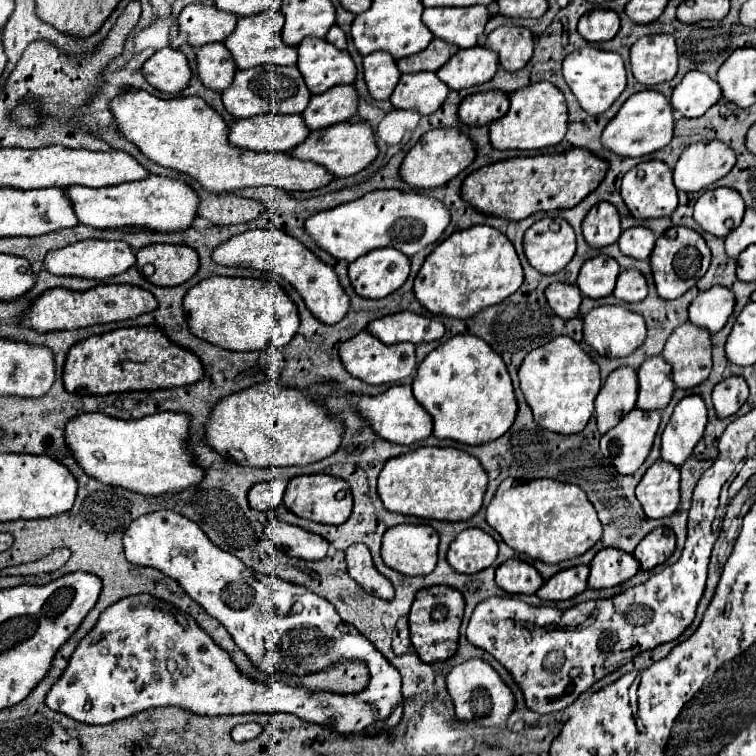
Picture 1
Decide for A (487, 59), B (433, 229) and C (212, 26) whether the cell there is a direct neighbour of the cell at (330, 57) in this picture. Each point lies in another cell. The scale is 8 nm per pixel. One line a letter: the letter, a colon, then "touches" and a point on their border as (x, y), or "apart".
A: apart
B: apart
C: apart

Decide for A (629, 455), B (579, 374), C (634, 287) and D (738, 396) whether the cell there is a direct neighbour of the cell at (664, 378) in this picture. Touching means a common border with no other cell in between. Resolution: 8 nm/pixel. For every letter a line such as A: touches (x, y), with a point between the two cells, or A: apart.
A: touches (647, 411)
B: apart
C: apart
D: apart

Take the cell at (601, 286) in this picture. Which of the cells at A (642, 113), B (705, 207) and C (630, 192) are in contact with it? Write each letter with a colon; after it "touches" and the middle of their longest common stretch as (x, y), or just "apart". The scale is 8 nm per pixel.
A: apart
B: apart
C: apart

